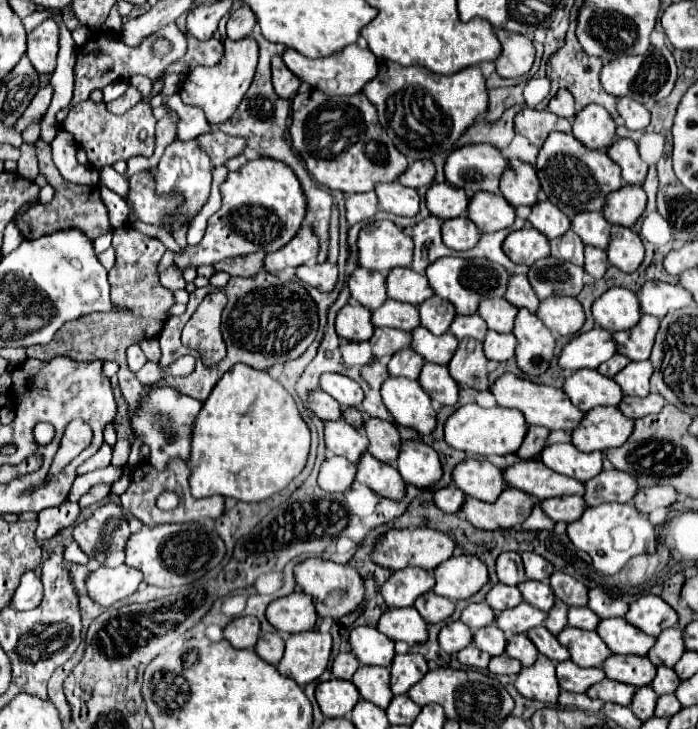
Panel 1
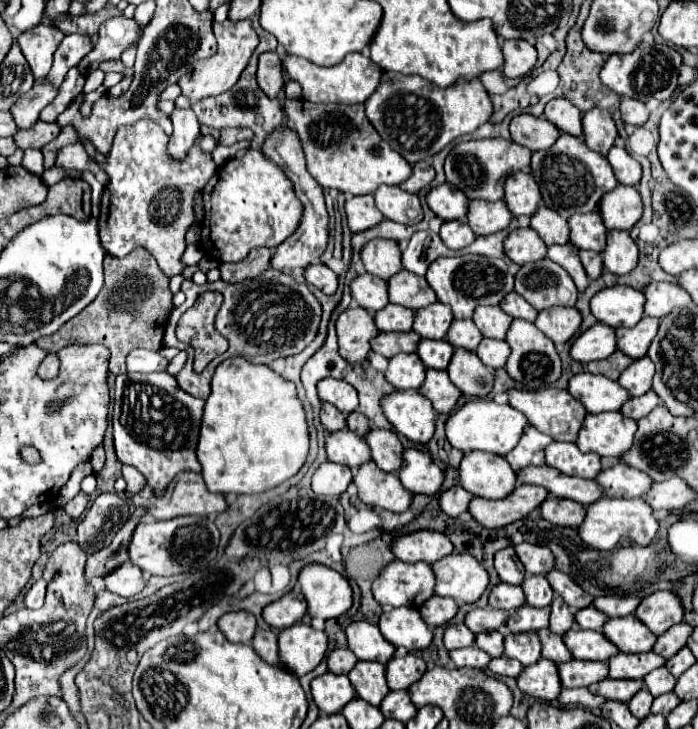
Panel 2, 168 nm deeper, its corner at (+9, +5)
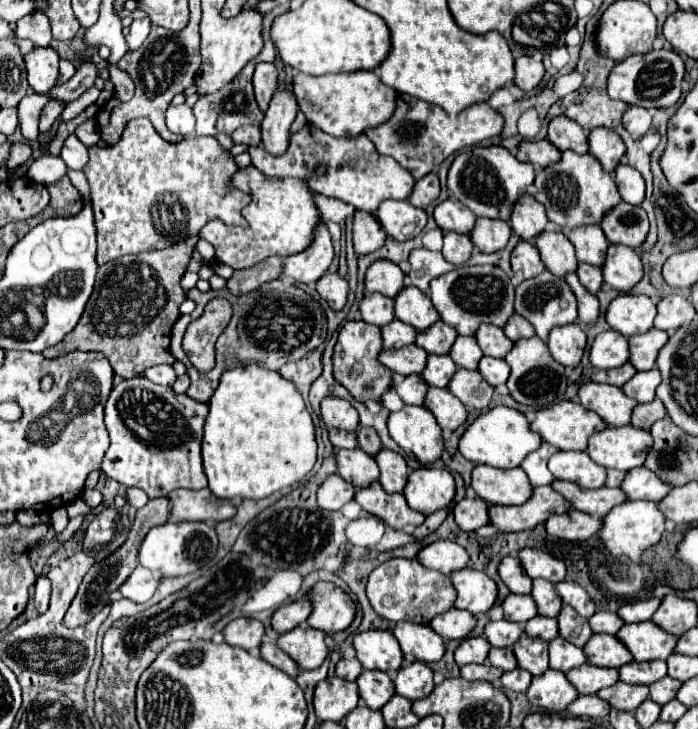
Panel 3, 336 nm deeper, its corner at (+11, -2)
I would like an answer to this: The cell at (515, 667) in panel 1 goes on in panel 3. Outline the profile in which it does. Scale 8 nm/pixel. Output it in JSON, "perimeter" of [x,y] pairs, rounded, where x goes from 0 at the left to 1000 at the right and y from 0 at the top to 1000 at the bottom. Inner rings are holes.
{"perimeter":[[[736,916],[734,922],[722,922],[719,930],[716,930],[716,938],[722,944],[731,944],[736,949],[754,949],[754,944],[759,941],[759,933],[762,933],[762,925],[748,919],[748,916]]]}

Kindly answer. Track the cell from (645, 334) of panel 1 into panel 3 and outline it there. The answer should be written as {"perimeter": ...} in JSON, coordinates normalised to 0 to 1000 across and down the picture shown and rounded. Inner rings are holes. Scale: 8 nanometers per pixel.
{"perimeter":[[[931,450],[923,458],[911,458],[900,464],[903,472],[903,499],[911,508],[931,508],[946,477],[957,469],[957,458],[943,450]]]}

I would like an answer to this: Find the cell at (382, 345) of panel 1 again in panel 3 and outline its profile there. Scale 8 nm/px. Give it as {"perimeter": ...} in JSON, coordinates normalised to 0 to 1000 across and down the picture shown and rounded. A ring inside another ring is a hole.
{"perimeter":[[[585,472],[585,477],[564,477],[564,480],[547,480],[542,494],[559,505],[564,513],[585,516],[585,513],[602,513],[610,499],[610,483],[607,477],[596,472]]]}

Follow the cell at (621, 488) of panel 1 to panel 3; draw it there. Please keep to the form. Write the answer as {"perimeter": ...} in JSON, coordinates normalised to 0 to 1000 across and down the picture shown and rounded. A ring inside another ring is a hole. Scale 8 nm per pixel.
{"perimeter":[[[917,639],[917,642],[905,642],[897,647],[897,656],[891,658],[888,672],[900,680],[900,686],[943,689],[957,678],[960,667],[948,661],[934,645]]]}

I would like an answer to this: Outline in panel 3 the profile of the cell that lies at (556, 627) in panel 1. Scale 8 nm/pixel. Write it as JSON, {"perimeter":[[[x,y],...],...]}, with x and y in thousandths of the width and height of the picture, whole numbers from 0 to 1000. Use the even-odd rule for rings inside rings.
{"perimeter":[[[805,831],[799,842],[799,870],[825,886],[837,886],[848,872],[848,864],[842,850],[828,845],[819,831]]]}

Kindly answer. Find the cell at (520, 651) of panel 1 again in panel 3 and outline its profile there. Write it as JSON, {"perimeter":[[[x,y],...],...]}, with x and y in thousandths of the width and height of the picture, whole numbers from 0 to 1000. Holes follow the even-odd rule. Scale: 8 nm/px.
{"perimeter":[[[745,872],[745,878],[734,886],[739,905],[742,905],[742,916],[768,925],[777,925],[785,916],[785,881],[779,878],[768,878],[759,872]]]}

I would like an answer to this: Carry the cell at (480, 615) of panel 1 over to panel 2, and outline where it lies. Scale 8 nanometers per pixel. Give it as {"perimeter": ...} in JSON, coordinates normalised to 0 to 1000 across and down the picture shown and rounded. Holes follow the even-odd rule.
{"perimeter":[[[705,833],[696,835],[679,835],[668,844],[668,860],[673,860],[682,871],[696,868],[696,866],[713,866],[716,860],[725,857],[731,841],[728,838],[711,838]]]}

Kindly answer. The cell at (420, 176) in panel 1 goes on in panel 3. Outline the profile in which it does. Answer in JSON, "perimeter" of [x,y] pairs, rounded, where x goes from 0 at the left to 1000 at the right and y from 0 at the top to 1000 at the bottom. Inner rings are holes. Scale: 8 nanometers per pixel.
{"perimeter":[[[616,236],[613,241],[602,244],[585,272],[585,277],[596,285],[610,285],[616,277],[622,277],[630,266],[630,252],[628,252],[628,241],[622,236]]]}

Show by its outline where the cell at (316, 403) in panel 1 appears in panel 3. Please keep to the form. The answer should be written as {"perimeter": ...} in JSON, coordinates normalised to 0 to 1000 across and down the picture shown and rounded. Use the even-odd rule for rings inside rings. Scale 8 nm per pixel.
{"perimeter":[[[470,587],[470,595],[473,595],[473,606],[479,615],[513,615],[510,593],[493,593],[493,590],[481,590],[481,587]]]}

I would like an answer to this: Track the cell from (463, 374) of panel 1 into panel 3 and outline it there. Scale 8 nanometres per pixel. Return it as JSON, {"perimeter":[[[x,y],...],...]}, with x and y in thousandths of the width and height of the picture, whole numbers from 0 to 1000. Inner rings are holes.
{"perimeter":[[[656,505],[653,516],[648,516],[642,535],[668,557],[693,562],[702,554],[708,532],[688,516],[685,508]]]}

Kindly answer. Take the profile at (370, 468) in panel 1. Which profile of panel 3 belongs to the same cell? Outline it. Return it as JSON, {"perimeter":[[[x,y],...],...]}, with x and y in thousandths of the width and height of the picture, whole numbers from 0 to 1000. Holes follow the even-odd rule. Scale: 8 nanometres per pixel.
{"perimeter":[[[544,661],[542,664],[530,664],[527,669],[516,669],[510,672],[507,686],[519,694],[519,700],[553,713],[556,722],[562,724],[582,724],[582,722],[599,722],[607,716],[607,705],[587,700],[579,678],[556,678],[547,672]]]}

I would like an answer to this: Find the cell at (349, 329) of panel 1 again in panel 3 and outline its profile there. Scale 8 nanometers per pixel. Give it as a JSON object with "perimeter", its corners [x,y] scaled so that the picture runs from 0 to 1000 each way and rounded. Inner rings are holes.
{"perimeter":[[[504,439],[496,442],[487,450],[484,469],[479,475],[479,519],[516,551],[524,549],[542,549],[547,538],[562,527],[562,510],[550,505],[550,499],[542,497],[542,483],[547,480],[547,464],[544,464],[544,450],[521,442],[521,439]]]}

